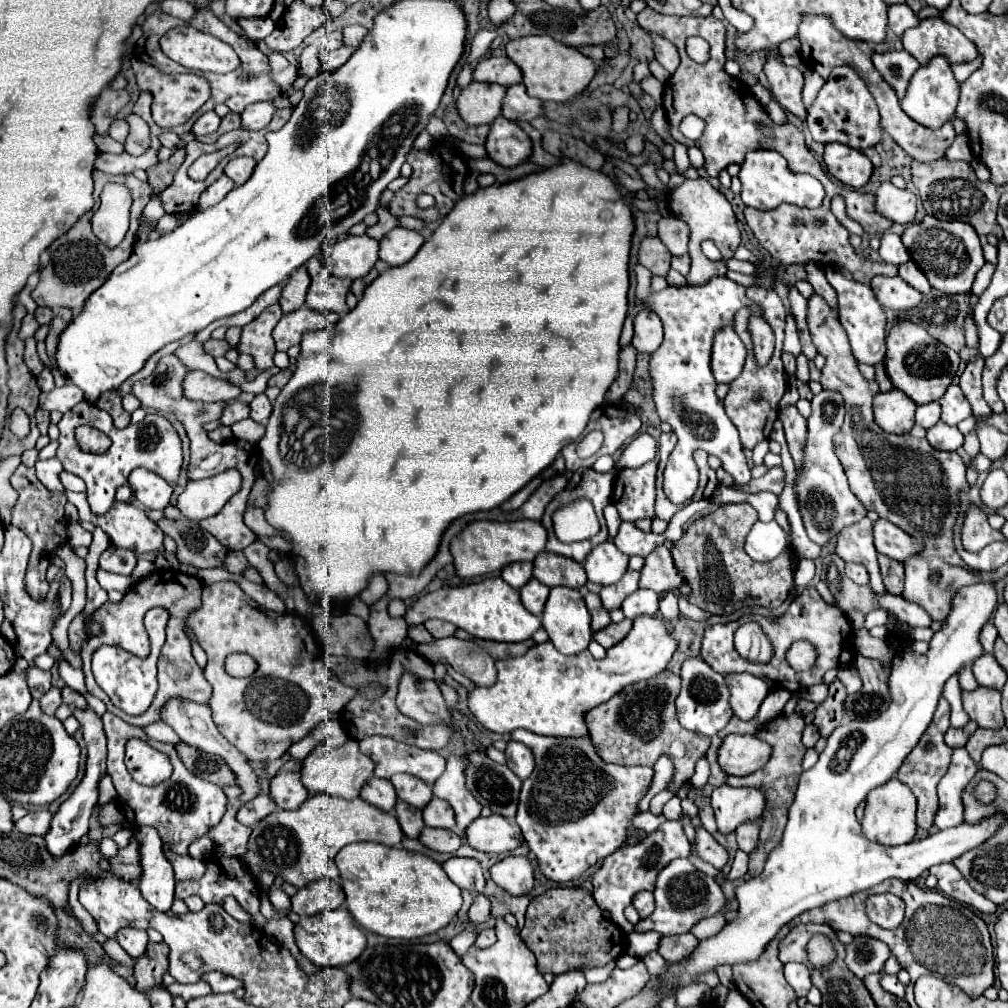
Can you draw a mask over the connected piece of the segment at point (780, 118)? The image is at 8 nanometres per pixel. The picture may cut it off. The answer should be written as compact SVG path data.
M775 99L770 101L770 103L765 107L765 110L774 123L778 125L787 120L787 112L778 104Z

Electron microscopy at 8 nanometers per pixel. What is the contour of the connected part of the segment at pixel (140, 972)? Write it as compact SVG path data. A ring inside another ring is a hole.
M148 943L146 953L142 959L134 963L134 979L140 991L160 985L162 975L168 971L168 945L162 943Z

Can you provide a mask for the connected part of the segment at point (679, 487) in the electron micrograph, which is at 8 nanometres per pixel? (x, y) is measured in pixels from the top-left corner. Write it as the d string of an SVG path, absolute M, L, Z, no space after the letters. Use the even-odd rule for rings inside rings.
M634 265L634 273L636 297L648 301L648 309L652 309L664 323L664 341L650 357L650 375L654 381L654 403L658 415L662 421L670 423L672 431L678 435L678 445L670 453L664 469L666 497L676 505L684 505L696 493L698 483L694 481L698 477L698 467L692 459L696 449L704 449L706 453L720 457L722 469L730 473L736 483L750 481L750 467L746 463L738 431L726 417L722 401L714 393L716 381L710 373L710 349L714 333L722 325L732 325L734 313L744 307L746 287L728 277L714 277L700 287L666 287L664 291L654 293L650 291L650 271L642 265Z

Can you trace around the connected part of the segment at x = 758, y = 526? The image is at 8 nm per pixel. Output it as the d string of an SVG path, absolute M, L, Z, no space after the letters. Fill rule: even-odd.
M756 521L752 531L746 537L744 551L754 561L766 563L766 561L776 559L786 547L788 547L786 533L782 531L782 527L776 521L770 521L770 523Z

